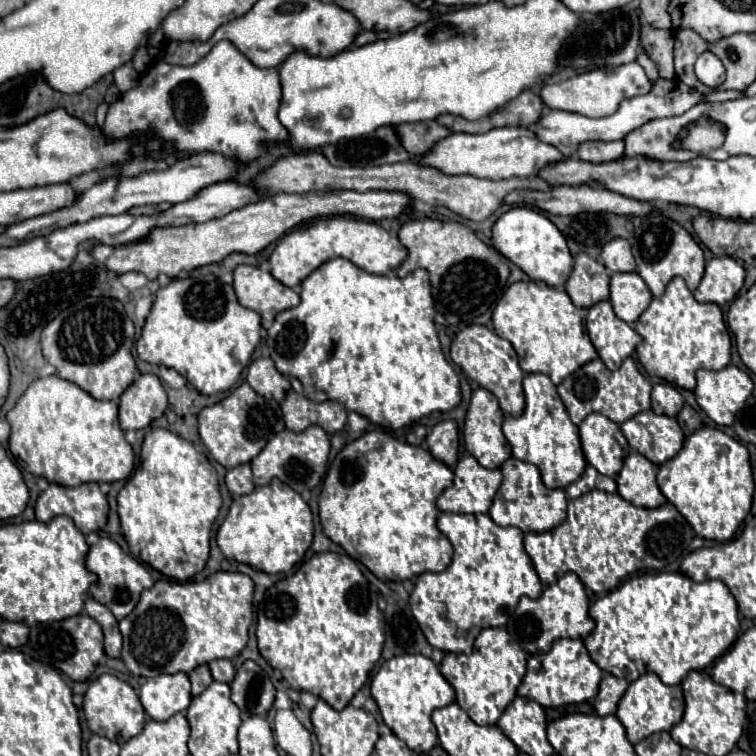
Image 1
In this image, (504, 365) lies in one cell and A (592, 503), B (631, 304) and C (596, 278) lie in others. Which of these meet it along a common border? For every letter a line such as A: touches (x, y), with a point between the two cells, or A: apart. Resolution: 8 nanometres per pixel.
A: apart
B: apart
C: apart

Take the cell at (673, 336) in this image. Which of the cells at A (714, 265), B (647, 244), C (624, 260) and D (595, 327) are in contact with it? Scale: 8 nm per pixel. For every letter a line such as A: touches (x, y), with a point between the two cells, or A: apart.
A: touches (704, 302)
B: touches (670, 280)
C: apart
D: touches (639, 335)

